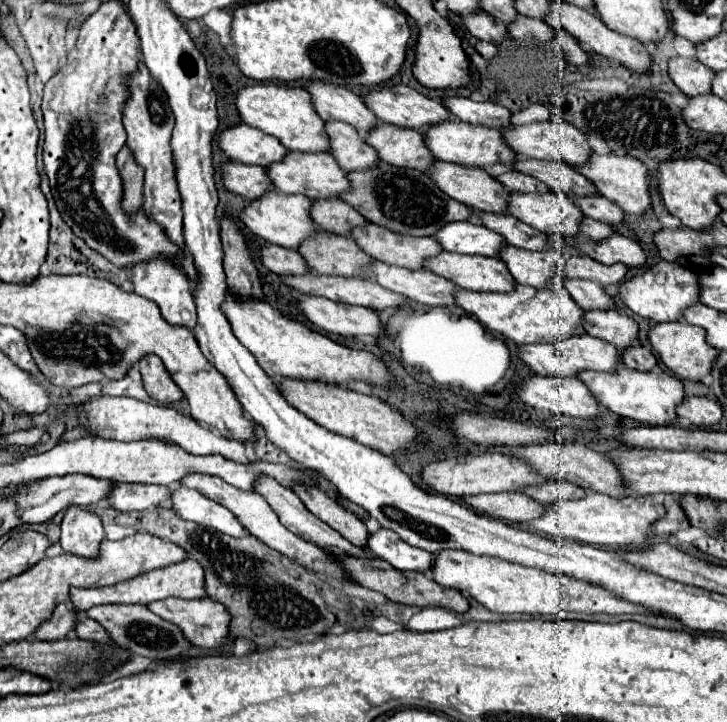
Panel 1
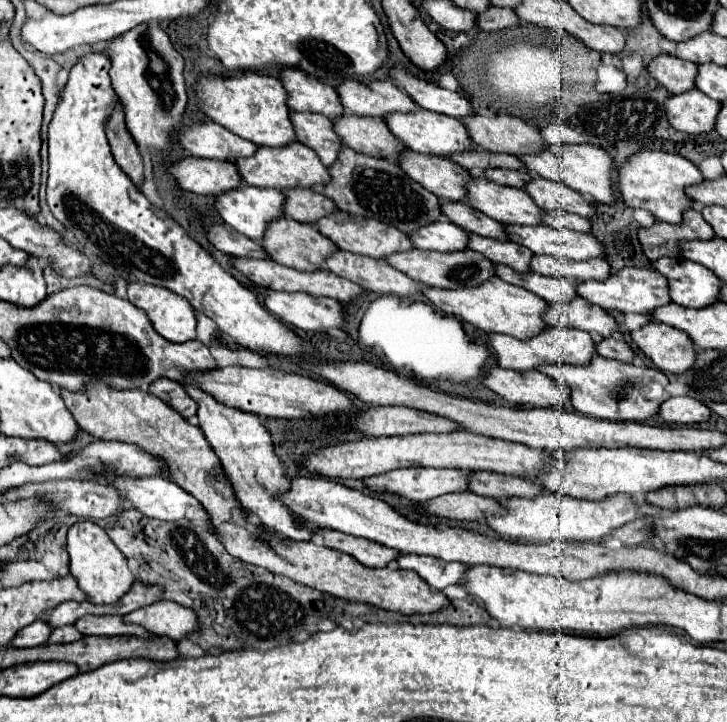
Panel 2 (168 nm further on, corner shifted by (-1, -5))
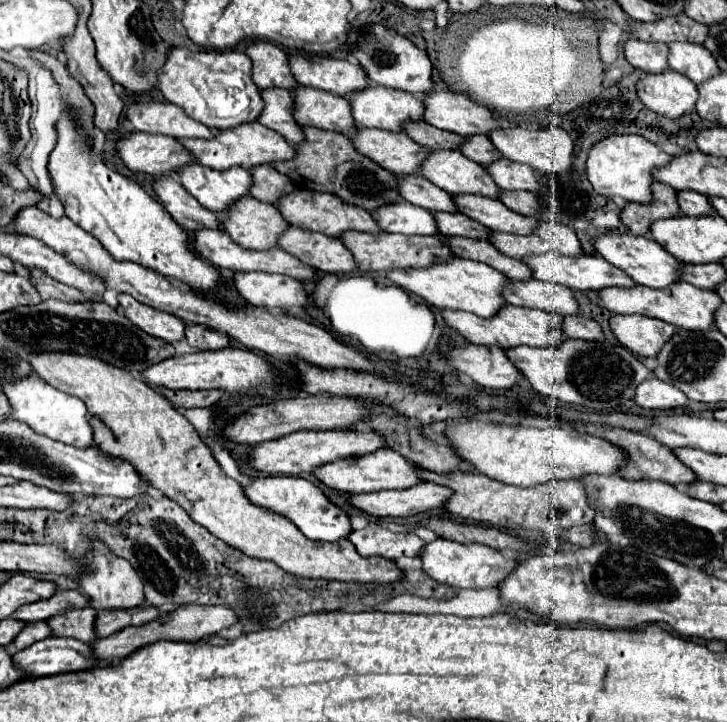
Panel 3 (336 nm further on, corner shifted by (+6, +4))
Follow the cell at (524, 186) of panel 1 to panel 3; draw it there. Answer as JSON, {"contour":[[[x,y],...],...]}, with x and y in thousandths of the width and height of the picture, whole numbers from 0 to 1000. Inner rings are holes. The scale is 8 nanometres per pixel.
{"contour":[[[664,186],[645,188],[634,205],[634,213],[640,213],[645,222],[651,222],[662,230],[673,230],[673,224],[684,224],[689,219],[686,211],[681,208],[681,202],[675,202],[675,194]]]}

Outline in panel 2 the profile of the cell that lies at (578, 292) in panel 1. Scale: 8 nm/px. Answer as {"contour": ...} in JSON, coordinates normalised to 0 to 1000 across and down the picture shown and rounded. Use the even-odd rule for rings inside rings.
{"contour":[[[680,367],[682,381],[704,395],[721,398],[737,409],[743,409],[754,420],[770,420],[770,417],[784,417],[787,411],[795,411],[792,395],[784,386],[768,386],[768,384],[748,384],[743,378],[713,378],[704,370],[696,367]]]}

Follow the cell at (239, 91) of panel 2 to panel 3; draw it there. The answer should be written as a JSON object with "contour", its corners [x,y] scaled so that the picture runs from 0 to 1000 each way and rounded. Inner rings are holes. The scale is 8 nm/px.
{"contour":[[[235,66],[230,89],[219,102],[219,125],[232,141],[254,150],[265,166],[298,180],[354,169],[362,152],[359,125],[345,108],[345,83],[337,72],[323,69],[265,72],[260,66]]]}

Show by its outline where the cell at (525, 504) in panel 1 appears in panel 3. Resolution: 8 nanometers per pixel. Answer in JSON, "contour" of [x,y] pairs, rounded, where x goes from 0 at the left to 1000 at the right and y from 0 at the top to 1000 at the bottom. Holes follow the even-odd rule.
{"contour":[[[579,668],[560,679],[527,679],[483,687],[483,698],[502,712],[560,717],[593,704],[607,704],[623,687],[623,679],[598,668]]]}

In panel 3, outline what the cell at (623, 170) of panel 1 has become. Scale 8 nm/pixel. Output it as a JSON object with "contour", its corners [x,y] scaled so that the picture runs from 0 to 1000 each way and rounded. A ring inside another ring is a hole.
{"contour":[[[717,175],[708,177],[692,177],[681,180],[673,186],[675,197],[681,205],[692,213],[692,219],[725,227],[741,238],[766,238],[766,241],[780,241],[788,233],[791,222],[791,194],[783,188],[780,180],[774,177],[752,177],[752,180],[725,180]]]}

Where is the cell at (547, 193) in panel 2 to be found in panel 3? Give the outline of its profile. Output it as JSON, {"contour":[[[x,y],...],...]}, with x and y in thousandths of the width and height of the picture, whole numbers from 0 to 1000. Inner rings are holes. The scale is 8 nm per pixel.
{"contour":[[[689,219],[667,235],[673,235],[673,241],[684,252],[684,258],[692,263],[725,263],[725,266],[744,263],[744,249],[739,247],[736,235],[728,233],[725,227],[714,227],[714,224]]]}

